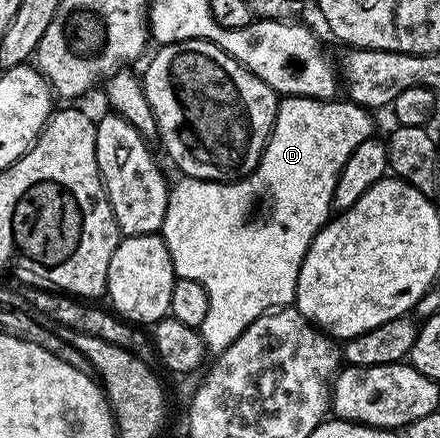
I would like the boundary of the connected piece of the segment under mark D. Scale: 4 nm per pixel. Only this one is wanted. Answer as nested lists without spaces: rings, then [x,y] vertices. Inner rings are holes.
[[[284,97],[279,103],[279,111],[275,117],[275,127],[271,133],[271,139],[267,142],[259,166],[247,178],[240,178],[237,182],[206,182],[200,178],[180,177],[179,183],[170,187],[167,196],[167,211],[161,236],[169,248],[169,256],[173,260],[176,278],[185,280],[197,280],[209,292],[209,316],[205,316],[205,324],[201,327],[203,342],[208,351],[221,352],[253,324],[262,314],[268,314],[271,310],[287,308],[294,303],[297,292],[297,276],[301,272],[301,264],[317,236],[317,232],[322,226],[326,226],[333,214],[331,201],[333,200],[333,188],[337,188],[337,176],[341,176],[341,168],[345,168],[345,160],[353,156],[357,144],[365,144],[365,140],[376,133],[375,122],[371,119],[372,111],[366,106],[358,106],[356,102],[350,100],[324,100],[322,98],[293,98]]]

